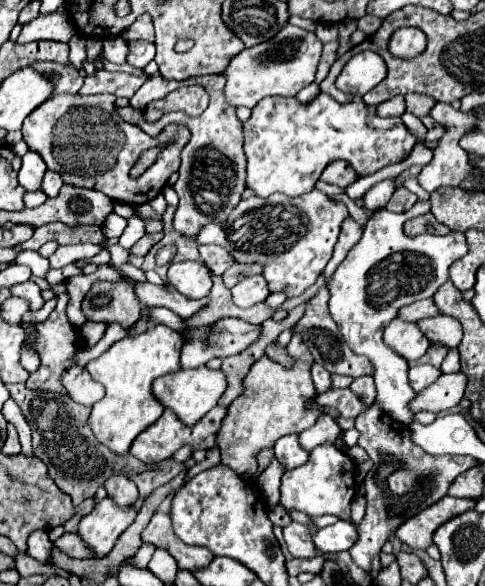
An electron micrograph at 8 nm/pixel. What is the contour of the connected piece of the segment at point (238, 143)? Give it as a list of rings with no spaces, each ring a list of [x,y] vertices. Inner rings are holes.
[[[154,74],[150,80],[142,84],[142,88],[132,96],[130,104],[126,108],[116,108],[116,114],[120,114],[126,122],[140,126],[149,136],[157,136],[157,132],[164,129],[166,124],[182,124],[190,130],[190,142],[183,148],[180,158],[181,166],[178,170],[178,182],[172,186],[176,194],[180,196],[180,206],[174,214],[174,230],[182,236],[188,236],[196,240],[196,234],[210,222],[226,222],[228,214],[238,206],[242,200],[242,192],[246,190],[246,158],[244,158],[244,124],[236,116],[236,108],[226,104],[224,94],[224,76],[222,74],[208,74],[208,76],[196,76],[190,80],[181,82],[160,78],[160,74]],[[183,84],[200,84],[210,96],[210,104],[198,118],[190,118],[186,114],[164,114],[158,122],[149,123],[142,120],[142,108],[146,104],[164,98],[172,90],[180,88]]]

